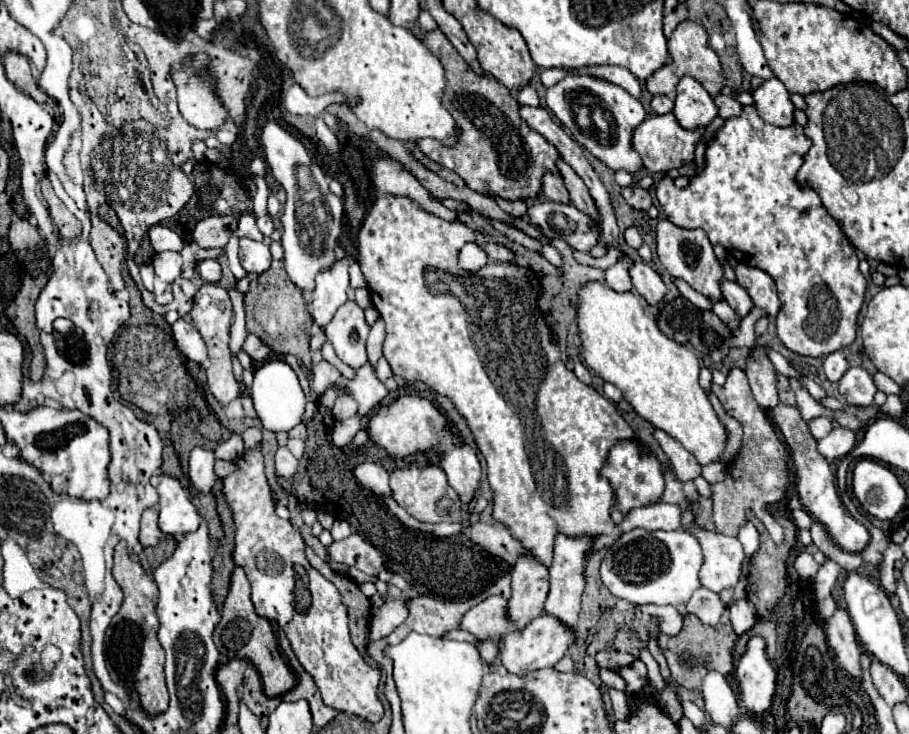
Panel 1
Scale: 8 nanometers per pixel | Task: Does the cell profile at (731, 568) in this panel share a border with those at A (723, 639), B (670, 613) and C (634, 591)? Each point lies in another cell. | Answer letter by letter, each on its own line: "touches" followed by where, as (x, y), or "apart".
A: apart
B: apart
C: touches (701, 551)

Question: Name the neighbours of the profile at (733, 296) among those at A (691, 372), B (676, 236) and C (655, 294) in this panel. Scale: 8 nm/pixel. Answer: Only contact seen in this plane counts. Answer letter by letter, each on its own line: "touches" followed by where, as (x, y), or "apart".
A: apart
B: touches (720, 289)
C: apart

